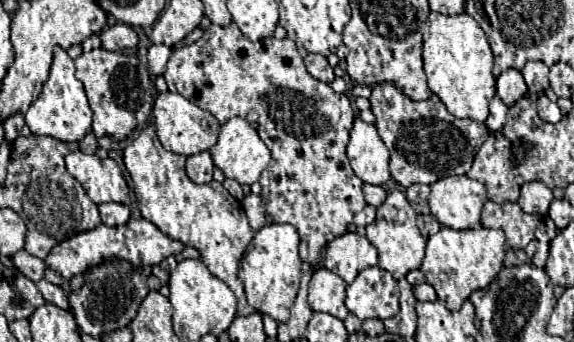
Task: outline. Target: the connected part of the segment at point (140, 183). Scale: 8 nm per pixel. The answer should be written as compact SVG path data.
M149 124L149 128L145 128L139 138L135 138L123 152L125 168L135 184L135 196L141 216L153 222L169 238L199 250L201 260L209 268L209 272L215 278L223 280L237 296L237 314L249 316L255 310L247 304L237 268L255 232L249 226L241 202L235 200L223 188L223 184L215 180L209 184L195 184L189 180L185 172L185 160L185 156L169 152L161 146L153 124Z

